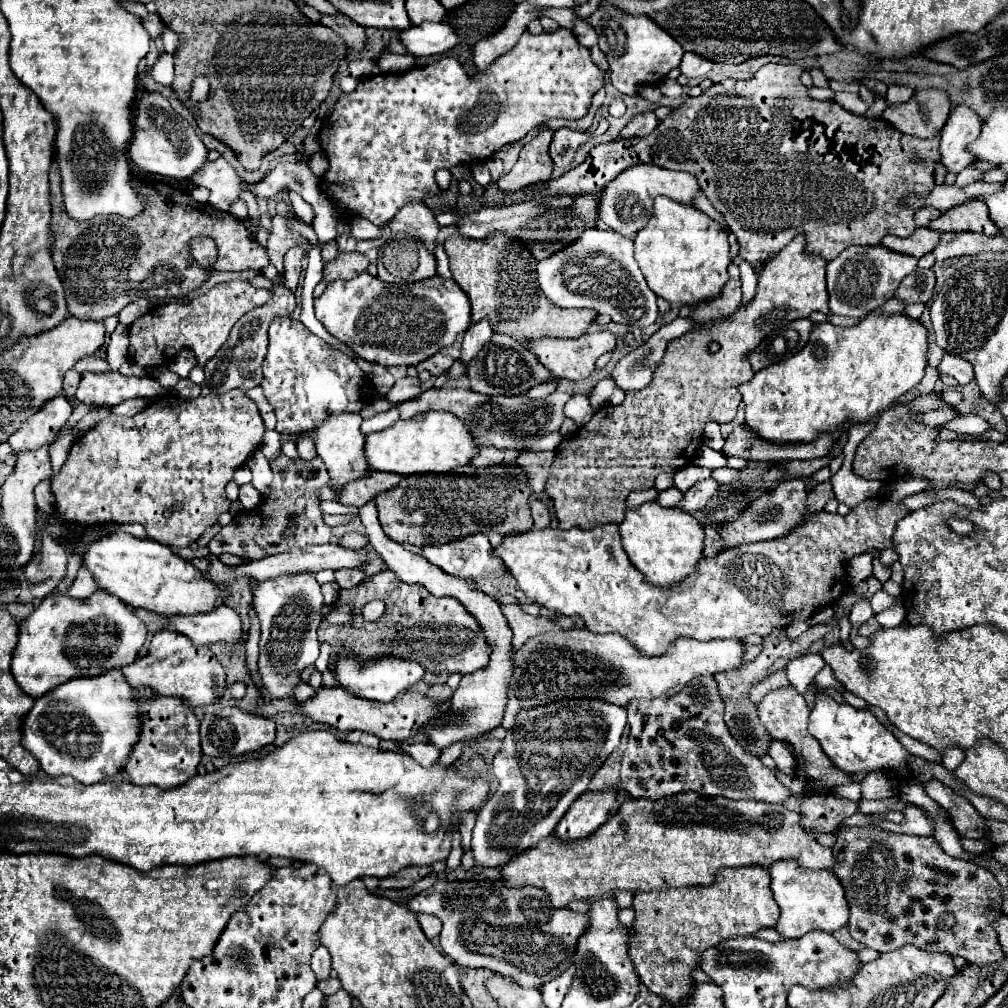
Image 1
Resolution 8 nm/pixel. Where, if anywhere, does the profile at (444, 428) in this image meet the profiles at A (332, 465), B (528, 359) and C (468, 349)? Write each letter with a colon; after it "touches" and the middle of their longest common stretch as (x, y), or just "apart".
A: touches (365, 455)
B: apart
C: apart

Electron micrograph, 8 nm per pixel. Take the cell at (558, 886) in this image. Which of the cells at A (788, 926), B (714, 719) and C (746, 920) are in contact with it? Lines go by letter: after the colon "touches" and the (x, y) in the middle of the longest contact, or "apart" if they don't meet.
A: touches (799, 867)
B: touches (705, 795)
C: touches (703, 886)

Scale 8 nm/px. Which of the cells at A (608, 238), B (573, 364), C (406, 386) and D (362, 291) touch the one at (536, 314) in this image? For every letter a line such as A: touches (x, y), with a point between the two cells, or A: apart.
A: touches (555, 303)
B: touches (554, 338)
C: apart
D: touches (466, 297)

